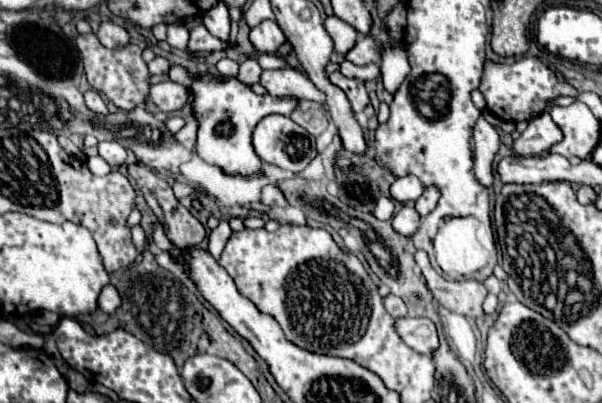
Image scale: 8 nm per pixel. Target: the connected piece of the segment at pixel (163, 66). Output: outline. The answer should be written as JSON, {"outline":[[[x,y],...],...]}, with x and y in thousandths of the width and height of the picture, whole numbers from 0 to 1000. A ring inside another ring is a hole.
{"outline":[[[257,139],[257,149],[248,154],[248,179],[251,184],[274,184],[281,174],[281,149],[271,144],[271,139]]]}

